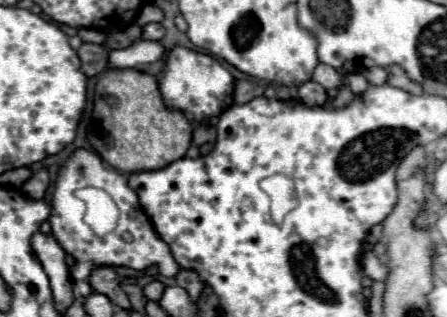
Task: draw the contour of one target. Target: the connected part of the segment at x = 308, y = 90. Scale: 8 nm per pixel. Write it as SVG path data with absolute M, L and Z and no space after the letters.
M309 80L305 84L301 84L299 88L299 100L307 106L323 106L327 102L327 92L323 90L321 84Z

